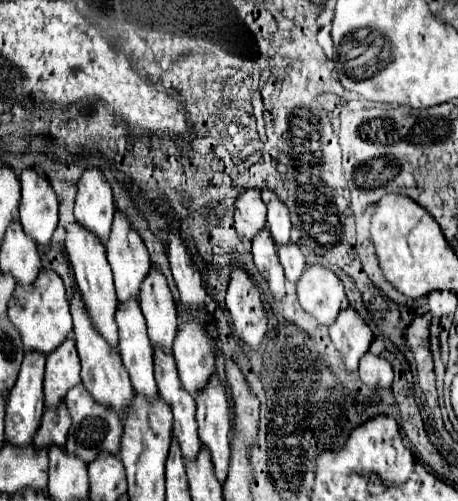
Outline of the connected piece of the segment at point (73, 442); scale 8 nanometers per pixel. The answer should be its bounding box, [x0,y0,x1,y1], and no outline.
[65,384,123,464]

